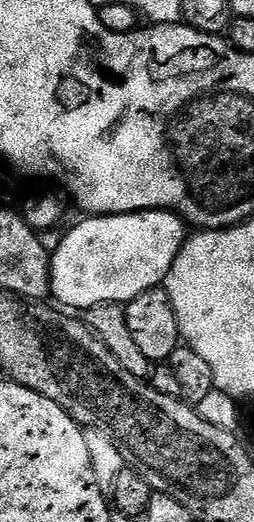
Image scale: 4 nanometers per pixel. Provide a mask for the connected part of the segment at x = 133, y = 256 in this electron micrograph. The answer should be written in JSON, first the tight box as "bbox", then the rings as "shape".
{"bbox":[51,211,186,309],"shape":[[[135,211],[129,215],[84,217],[51,252],[52,289],[64,309],[87,309],[103,303],[126,305],[172,275],[172,266],[186,242],[186,224],[174,211]]]}

